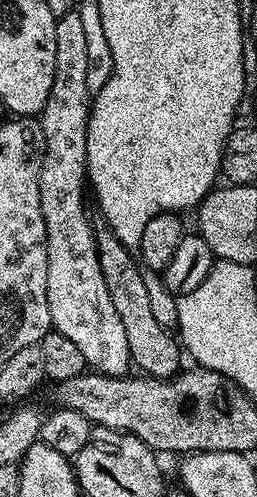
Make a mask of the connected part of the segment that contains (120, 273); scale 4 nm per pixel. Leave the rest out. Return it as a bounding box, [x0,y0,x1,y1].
[94,226,184,380]

